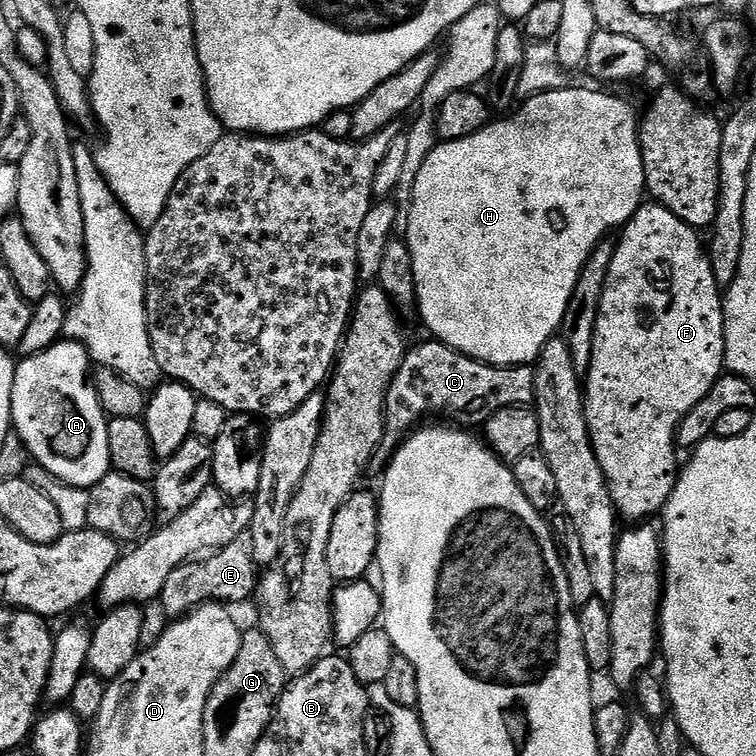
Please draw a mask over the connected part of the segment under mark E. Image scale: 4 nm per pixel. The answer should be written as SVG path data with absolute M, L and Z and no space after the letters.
M247 531L238 534L238 538L234 538L234 542L230 542L230 546L217 548L215 552L205 555L203 558L196 558L178 566L178 570L174 570L174 574L170 574L170 578L166 578L166 586L162 586L158 604L164 607L168 618L179 618L188 615L195 608L200 608L204 604L227 602L232 605L240 604L243 600L251 601L257 583L258 565L254 558L254 538L251 531Z

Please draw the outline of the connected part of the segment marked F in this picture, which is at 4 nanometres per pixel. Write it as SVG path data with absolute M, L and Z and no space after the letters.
M645 202L641 204L638 211L628 220L624 225L622 231L619 233L616 240L616 249L614 250L614 262L610 262L610 274L606 278L606 290L602 290L602 302L600 303L600 309L598 310L598 322L596 323L596 329L594 330L594 354L592 355L592 361L588 367L586 373L586 383L583 385L582 391L584 393L584 413L586 414L586 422L588 423L588 429L590 430L590 438L592 439L592 445L594 446L594 454L598 458L598 462L602 466L602 474L606 478L608 483L608 489L612 495L612 504L616 507L617 513L621 517L624 516L628 522L644 522L655 514L663 513L664 508L668 504L670 494L674 490L676 485L676 477L678 475L678 463L676 464L676 452L678 453L678 445L676 443L676 430L680 427L682 418L686 418L686 414L690 414L690 410L694 406L698 406L698 402L702 402L702 398L706 398L708 391L716 385L717 380L720 379L722 373L725 371L724 366L724 301L722 299L722 289L717 284L714 278L714 270L710 270L710 262L708 261L708 254L705 245L700 244L697 229L692 228L686 222L682 222L682 218L678 218L674 214L670 214L670 210L666 210L662 205L655 202Z

